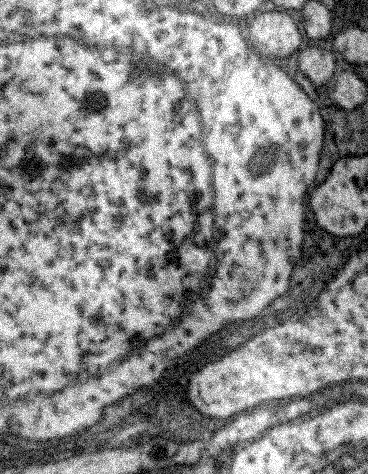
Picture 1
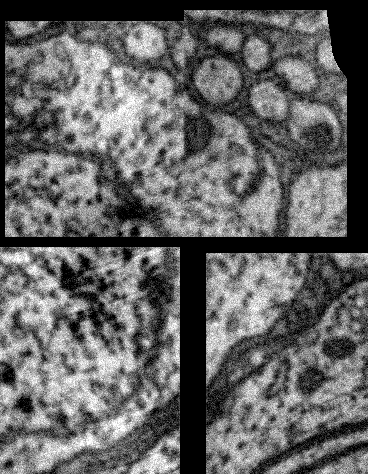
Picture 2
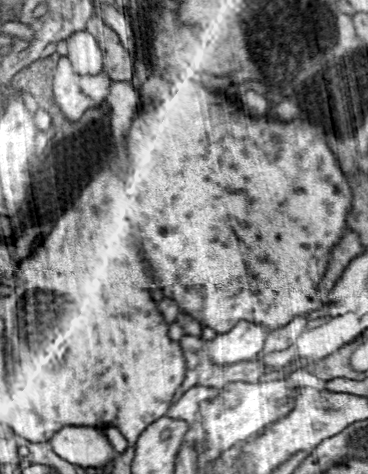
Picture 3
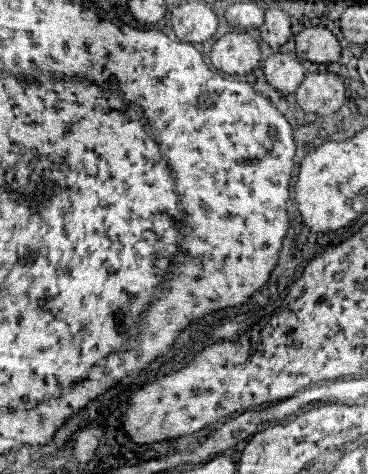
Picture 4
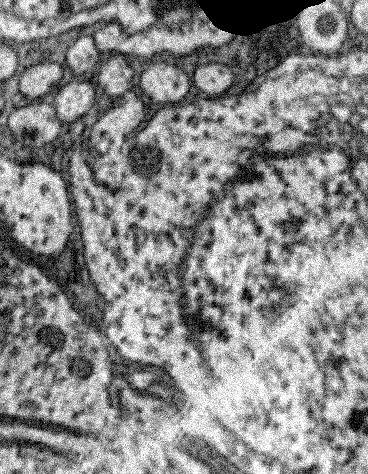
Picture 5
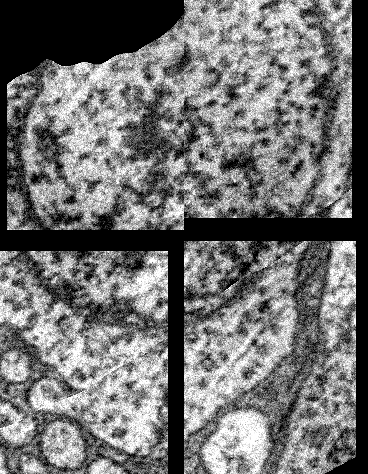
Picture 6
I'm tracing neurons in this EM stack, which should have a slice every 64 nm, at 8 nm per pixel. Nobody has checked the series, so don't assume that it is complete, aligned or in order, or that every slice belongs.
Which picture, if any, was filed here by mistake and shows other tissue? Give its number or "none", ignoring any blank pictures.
3

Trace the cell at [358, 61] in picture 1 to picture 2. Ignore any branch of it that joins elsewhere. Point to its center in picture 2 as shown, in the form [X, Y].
[297, 75]

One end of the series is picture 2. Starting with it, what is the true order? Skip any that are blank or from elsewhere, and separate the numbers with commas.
2, 5, 4, 6, 1

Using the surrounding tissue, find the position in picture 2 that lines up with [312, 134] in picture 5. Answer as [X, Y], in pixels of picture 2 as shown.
[52, 125]

